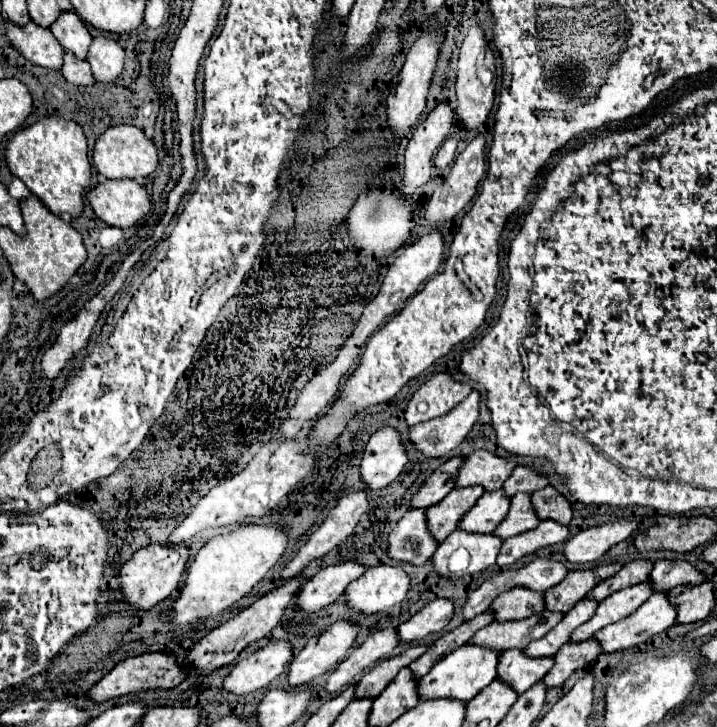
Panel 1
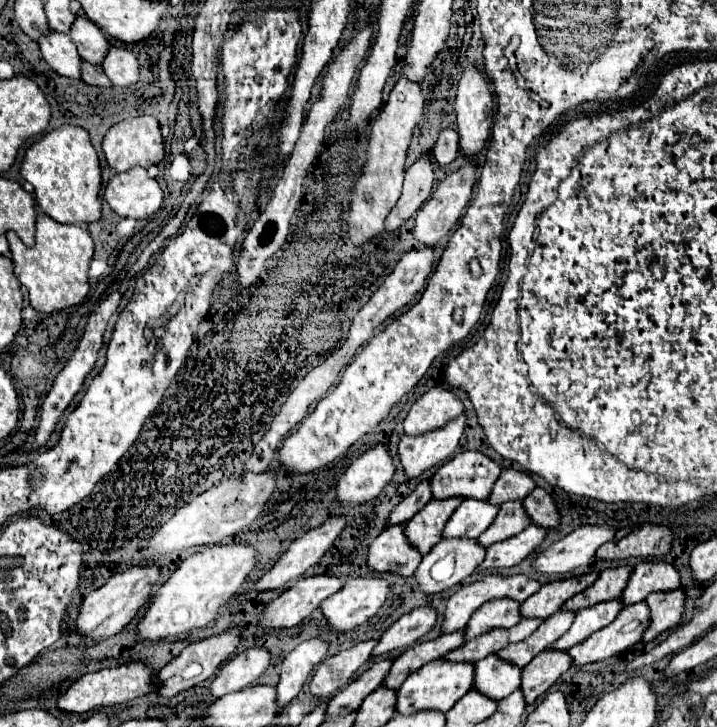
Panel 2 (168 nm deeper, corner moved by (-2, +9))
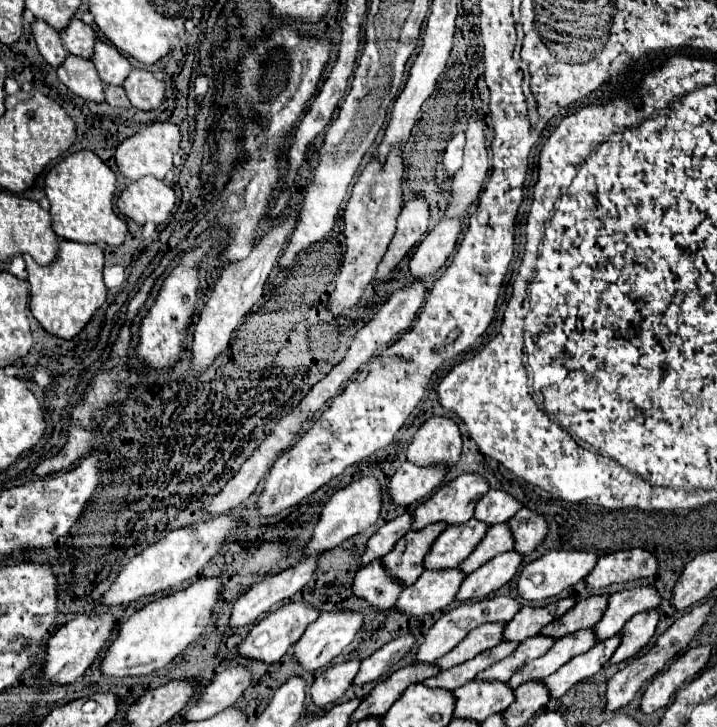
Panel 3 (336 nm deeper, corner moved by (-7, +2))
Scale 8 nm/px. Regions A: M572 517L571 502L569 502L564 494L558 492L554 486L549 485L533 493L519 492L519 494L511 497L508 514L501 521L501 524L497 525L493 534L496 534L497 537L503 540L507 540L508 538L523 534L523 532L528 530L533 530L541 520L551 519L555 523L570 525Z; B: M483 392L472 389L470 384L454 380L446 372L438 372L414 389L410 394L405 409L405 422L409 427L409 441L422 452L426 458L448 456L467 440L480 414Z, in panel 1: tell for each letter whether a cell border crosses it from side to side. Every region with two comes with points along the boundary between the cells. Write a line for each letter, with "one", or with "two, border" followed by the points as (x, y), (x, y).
A: two, border (531, 493), (532, 508), (541, 519)
B: two, border (472, 389), (449, 411), (409, 427)

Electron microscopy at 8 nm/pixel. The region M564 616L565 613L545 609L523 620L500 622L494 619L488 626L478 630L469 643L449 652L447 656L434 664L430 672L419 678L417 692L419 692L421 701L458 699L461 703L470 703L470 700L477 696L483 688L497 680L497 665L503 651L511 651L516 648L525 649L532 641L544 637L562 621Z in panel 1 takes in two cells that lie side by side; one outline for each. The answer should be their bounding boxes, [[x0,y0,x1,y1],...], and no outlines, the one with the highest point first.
[[469,609,565,651],[417,644,503,703]]

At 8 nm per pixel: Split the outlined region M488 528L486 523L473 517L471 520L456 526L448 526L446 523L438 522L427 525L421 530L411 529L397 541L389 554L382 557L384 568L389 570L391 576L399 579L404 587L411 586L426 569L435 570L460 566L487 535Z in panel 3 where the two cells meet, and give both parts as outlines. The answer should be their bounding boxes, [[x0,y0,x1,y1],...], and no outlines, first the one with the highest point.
[[424,517,488,570],[383,522,448,587]]

